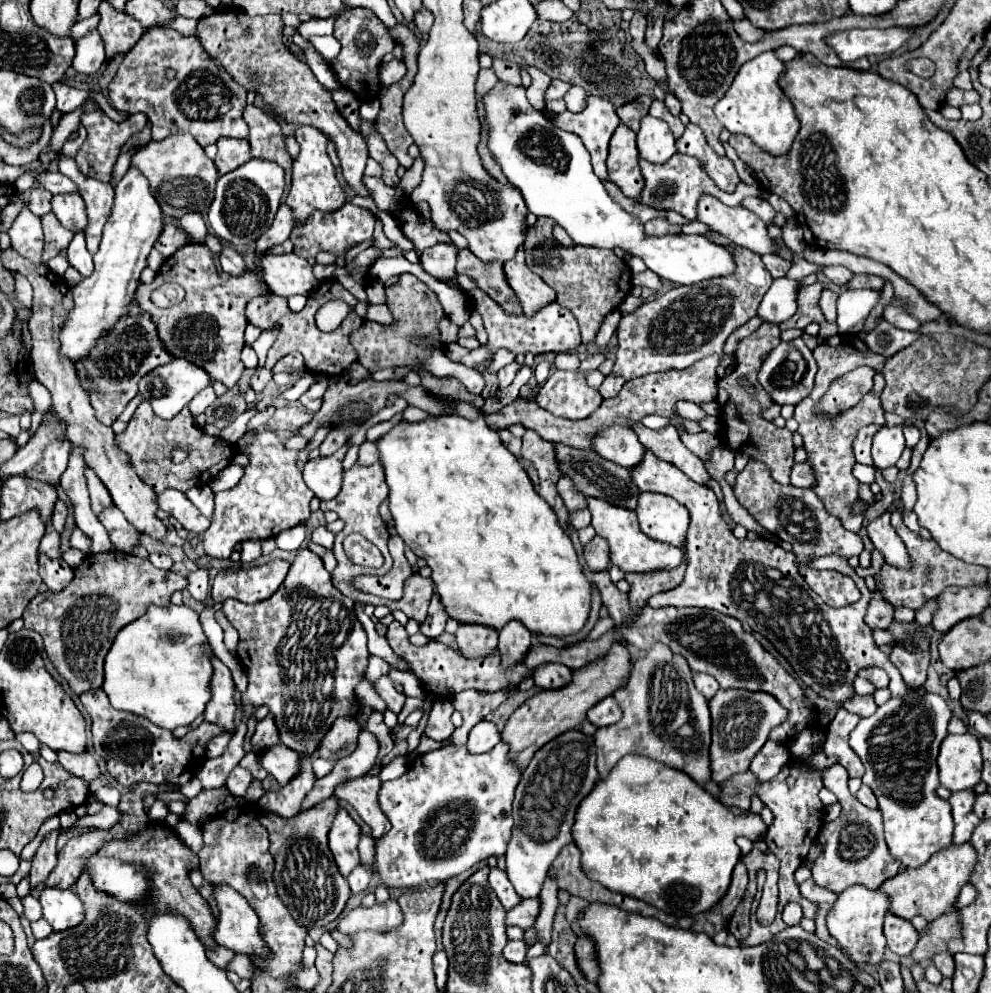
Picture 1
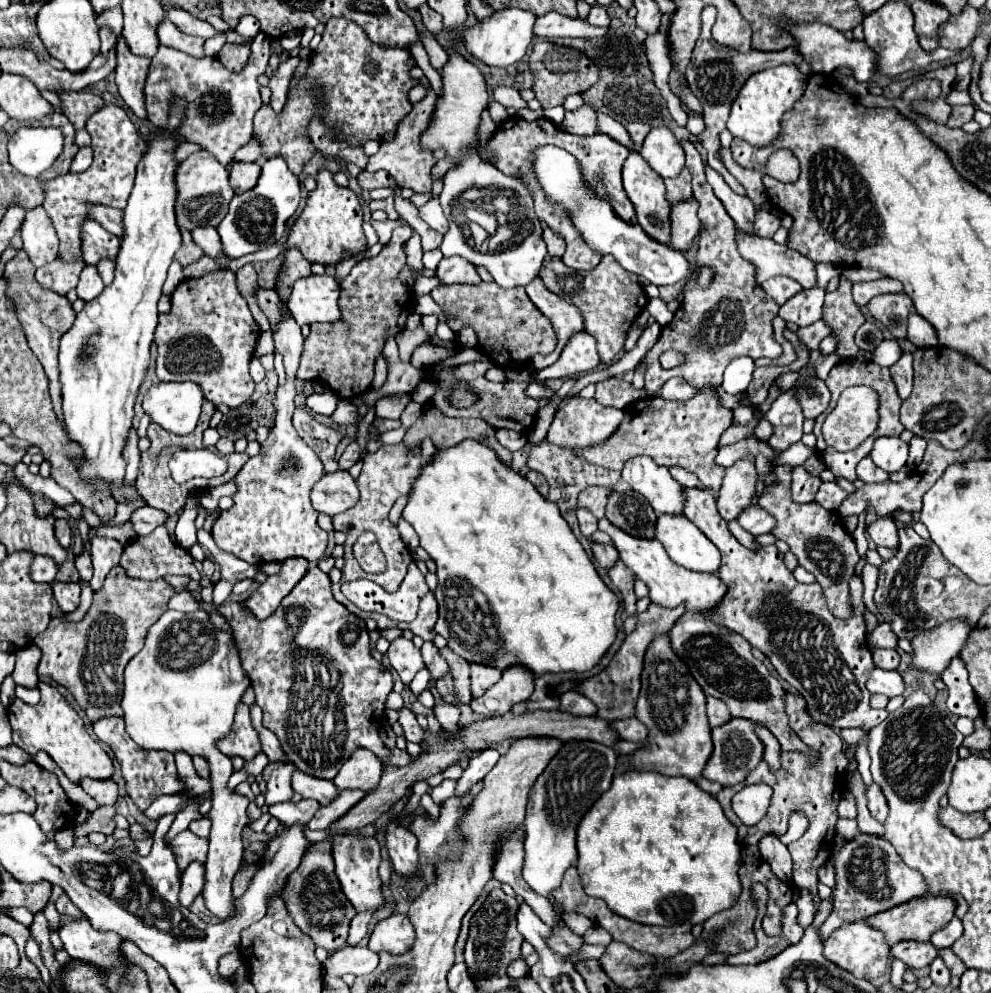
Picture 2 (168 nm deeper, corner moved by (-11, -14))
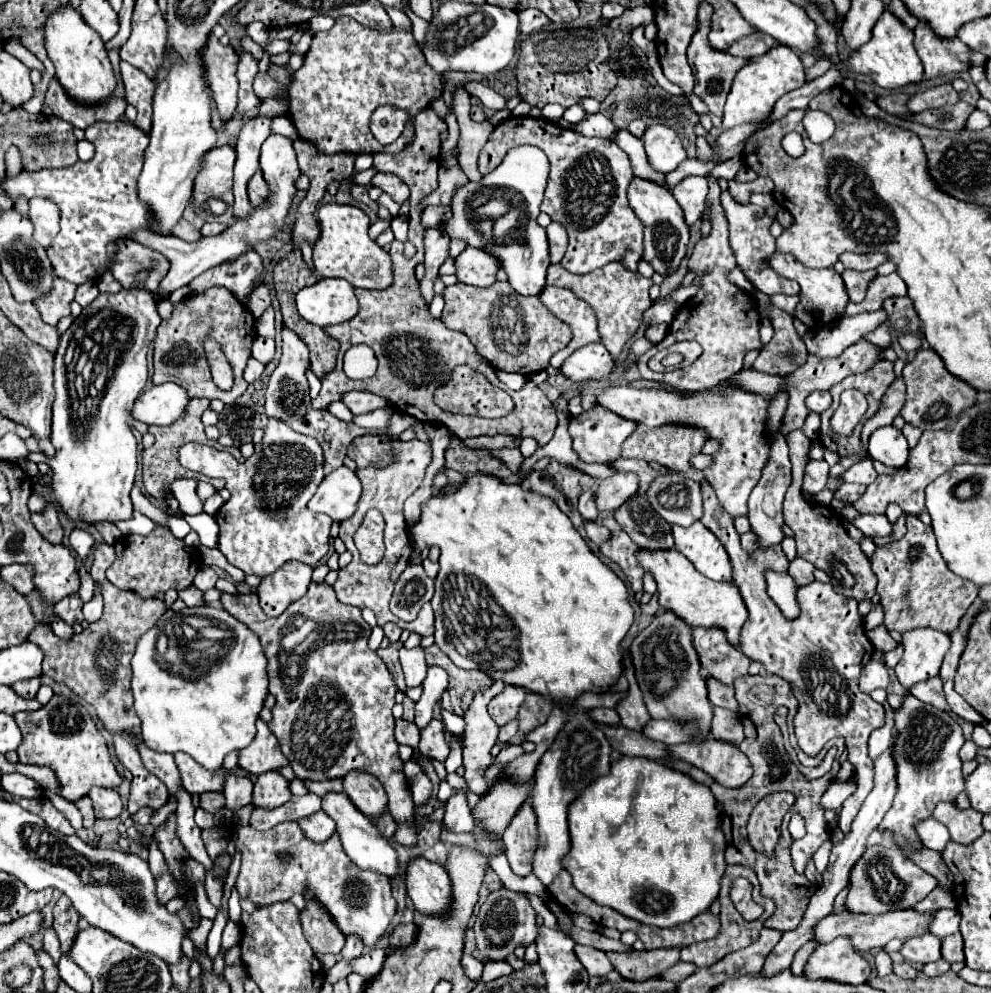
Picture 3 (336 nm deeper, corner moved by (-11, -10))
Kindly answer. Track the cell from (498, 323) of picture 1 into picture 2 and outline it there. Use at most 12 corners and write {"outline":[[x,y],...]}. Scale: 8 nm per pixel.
{"outline":[[589,333],[569,339],[559,363],[537,371],[541,381],[573,377],[601,365]]}

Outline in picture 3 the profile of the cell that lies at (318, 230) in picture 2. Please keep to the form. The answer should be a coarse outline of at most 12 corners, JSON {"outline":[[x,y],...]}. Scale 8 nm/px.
{"outline":[[321,203],[319,277],[389,287],[389,253],[355,205]]}

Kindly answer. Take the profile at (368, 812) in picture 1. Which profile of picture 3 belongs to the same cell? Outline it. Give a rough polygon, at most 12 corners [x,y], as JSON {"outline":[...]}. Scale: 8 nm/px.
{"outline":[[413,857],[405,865],[415,909],[443,915],[451,883],[443,865]]}

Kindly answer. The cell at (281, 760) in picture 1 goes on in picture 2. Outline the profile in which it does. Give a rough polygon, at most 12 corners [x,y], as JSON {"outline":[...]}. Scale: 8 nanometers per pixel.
{"outline":[[293,771],[293,791],[305,799],[331,803],[337,797],[333,781]]}

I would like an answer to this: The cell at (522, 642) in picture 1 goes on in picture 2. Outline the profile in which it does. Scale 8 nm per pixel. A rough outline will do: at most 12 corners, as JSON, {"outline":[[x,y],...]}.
{"outline":[[509,667],[499,683],[471,701],[485,717],[505,715],[531,697],[535,679],[525,667]]}

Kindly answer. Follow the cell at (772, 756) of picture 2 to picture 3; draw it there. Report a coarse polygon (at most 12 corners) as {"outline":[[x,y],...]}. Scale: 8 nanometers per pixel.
{"outline":[[707,681],[709,701],[737,713],[735,689]]}

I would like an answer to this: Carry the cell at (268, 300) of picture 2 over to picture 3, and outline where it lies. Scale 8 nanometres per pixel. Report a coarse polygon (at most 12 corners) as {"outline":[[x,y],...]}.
{"outline":[[281,325],[265,413],[301,419],[311,403],[307,343]]}

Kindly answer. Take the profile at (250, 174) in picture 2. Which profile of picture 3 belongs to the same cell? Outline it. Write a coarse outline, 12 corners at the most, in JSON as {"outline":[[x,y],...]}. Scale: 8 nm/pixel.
{"outline":[[261,171],[249,179],[247,195],[253,207],[267,195]]}

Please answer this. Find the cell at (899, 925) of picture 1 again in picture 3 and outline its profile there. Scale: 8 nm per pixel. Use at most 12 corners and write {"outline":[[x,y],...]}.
{"outline":[[927,933],[903,943],[909,963],[941,959],[941,939]]}

